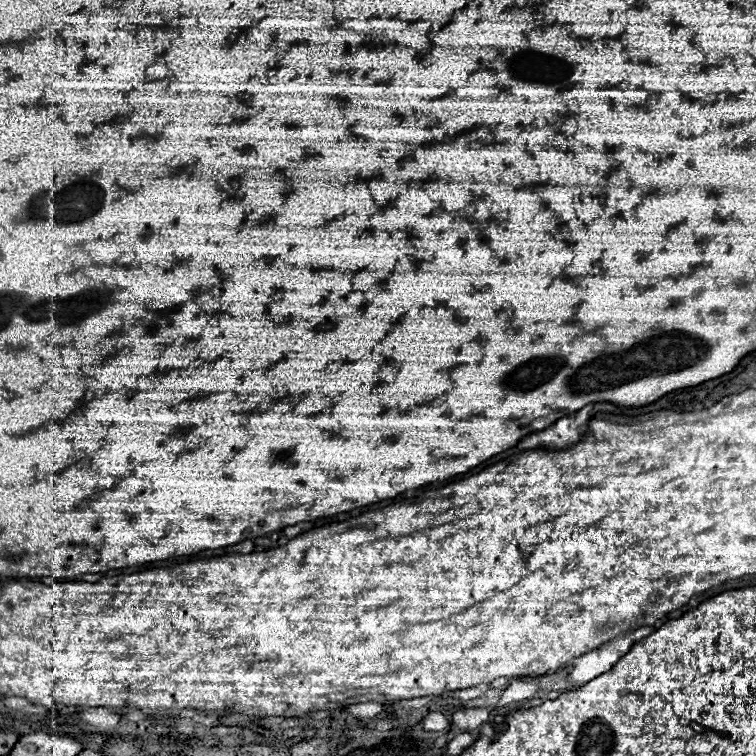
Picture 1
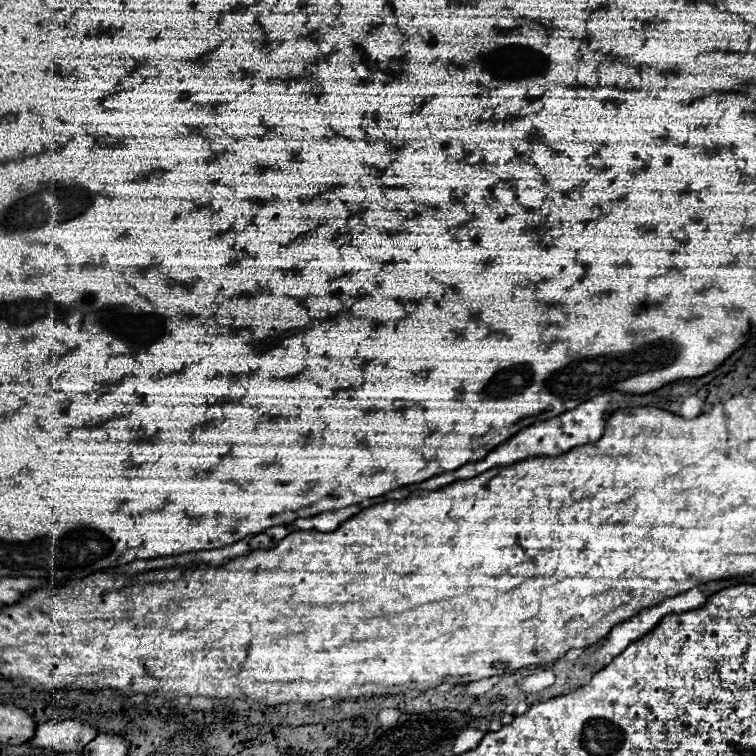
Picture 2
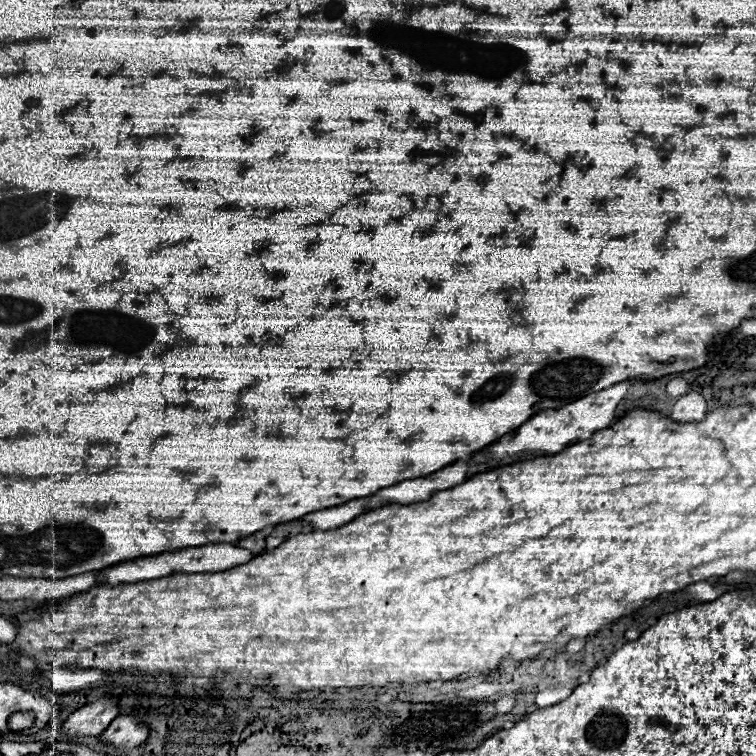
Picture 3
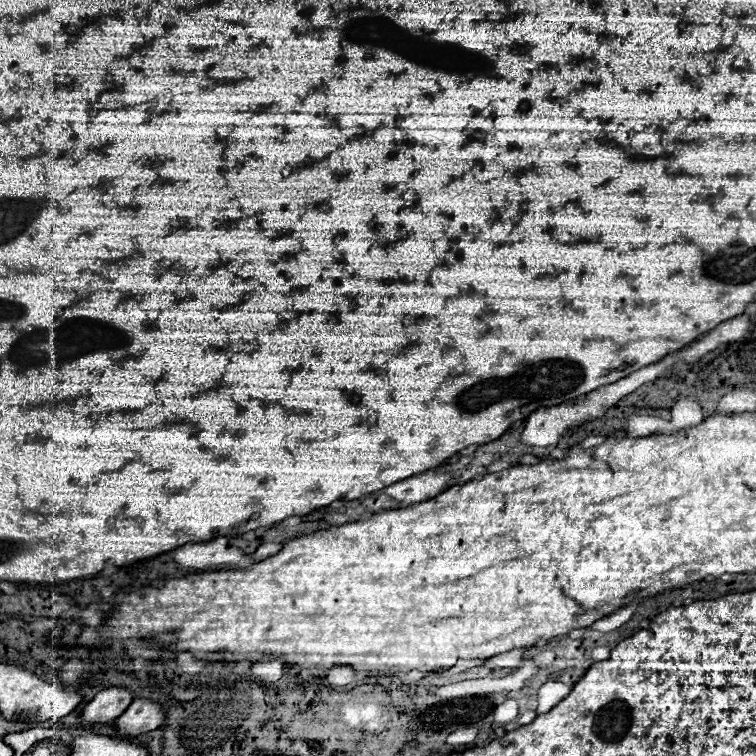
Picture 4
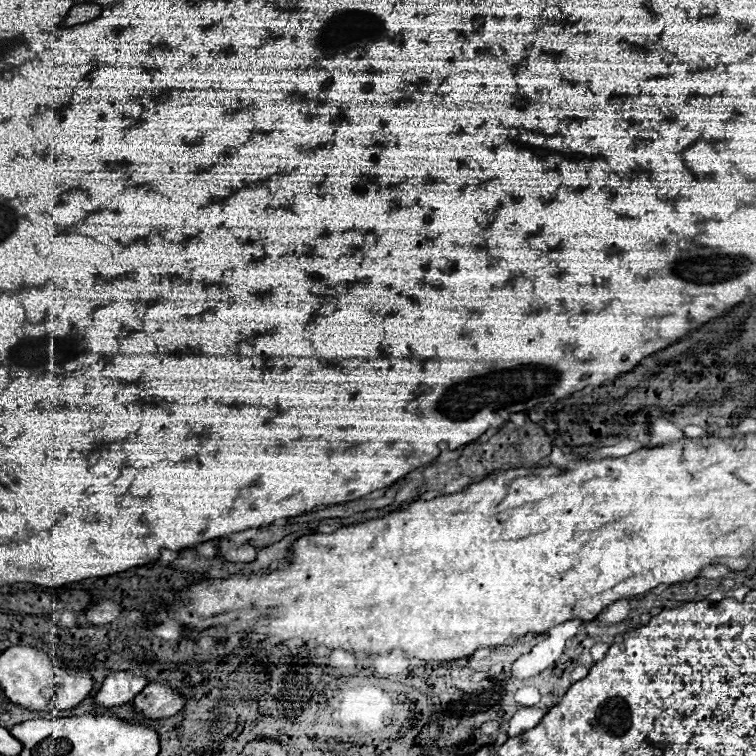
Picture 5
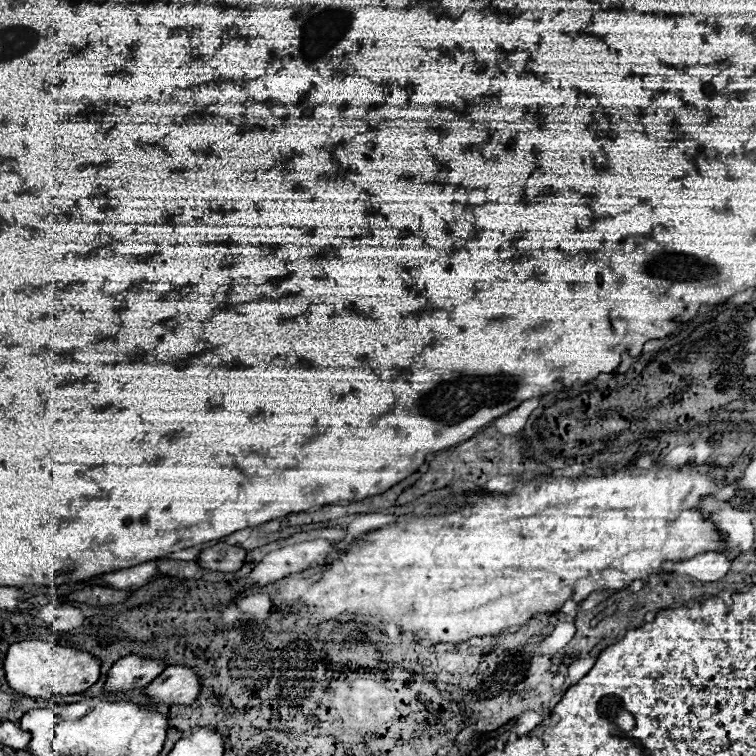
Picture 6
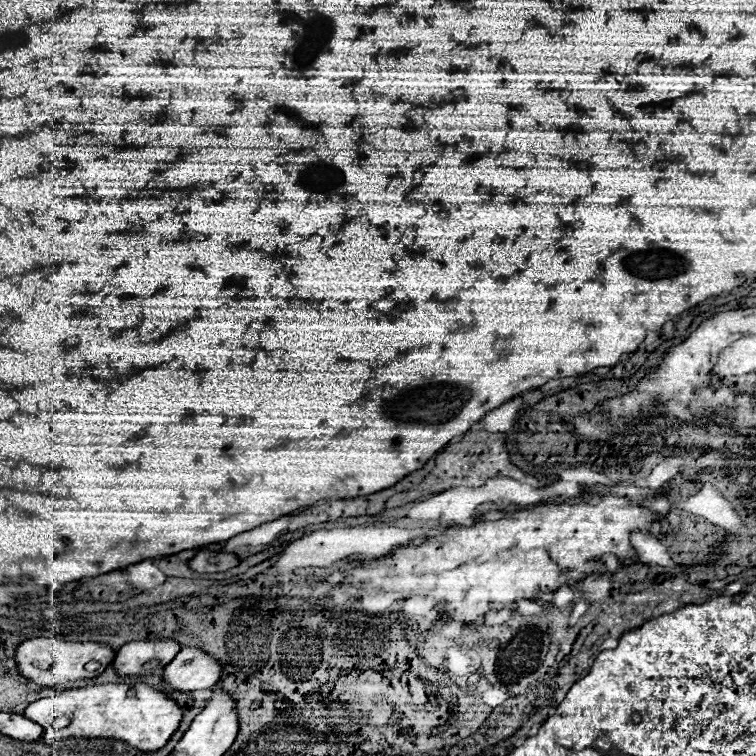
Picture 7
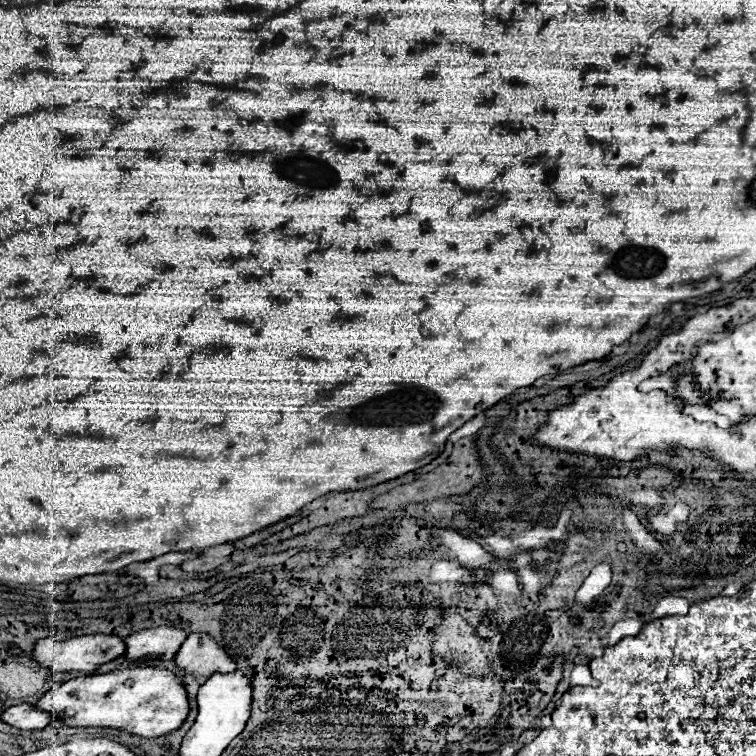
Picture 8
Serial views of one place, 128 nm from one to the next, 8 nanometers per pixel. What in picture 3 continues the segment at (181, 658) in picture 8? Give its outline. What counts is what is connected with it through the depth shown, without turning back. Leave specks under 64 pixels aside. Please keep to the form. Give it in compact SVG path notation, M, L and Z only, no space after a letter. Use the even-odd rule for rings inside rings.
M122 714L112 720L112 724L102 732L102 742L112 744L114 748L134 748L146 742L150 730L144 722L138 722L132 714Z

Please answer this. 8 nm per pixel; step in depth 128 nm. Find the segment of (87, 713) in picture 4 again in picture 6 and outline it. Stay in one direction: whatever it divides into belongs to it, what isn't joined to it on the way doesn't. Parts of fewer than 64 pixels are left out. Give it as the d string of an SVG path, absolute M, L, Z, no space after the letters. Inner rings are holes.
M128 654L110 668L106 680L106 692L120 692L148 686L164 668L166 664L162 660Z

